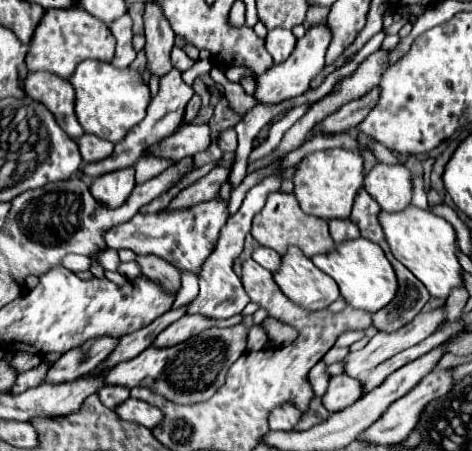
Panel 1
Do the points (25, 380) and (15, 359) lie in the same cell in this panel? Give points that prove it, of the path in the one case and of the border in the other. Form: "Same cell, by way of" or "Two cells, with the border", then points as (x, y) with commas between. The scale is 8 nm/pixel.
Two cells, with the border (19, 373), (31, 370), (32, 368), (39, 366), (39, 363), (42, 363), (43, 361)

